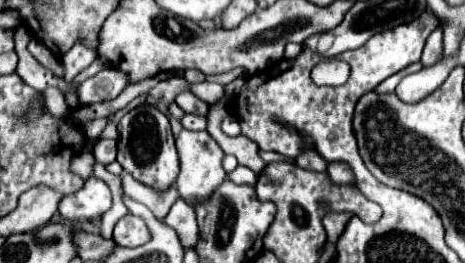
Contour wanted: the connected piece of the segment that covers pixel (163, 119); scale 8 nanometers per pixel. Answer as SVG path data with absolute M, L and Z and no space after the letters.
M143 103L123 115L117 131L119 131L117 161L127 173L131 173L137 181L149 187L155 187L159 191L175 183L179 175L179 155L177 155L175 139L173 139L171 125L165 113L161 113L155 105Z

